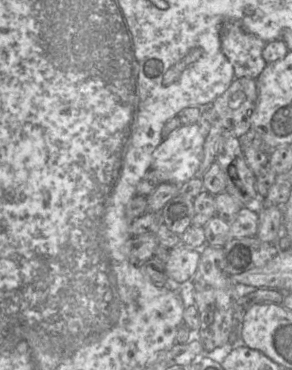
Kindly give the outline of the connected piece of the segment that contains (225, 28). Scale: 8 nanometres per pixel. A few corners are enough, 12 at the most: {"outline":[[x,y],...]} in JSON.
{"outline":[[236,20],[221,23],[223,54],[235,78],[257,79],[267,42]]}

